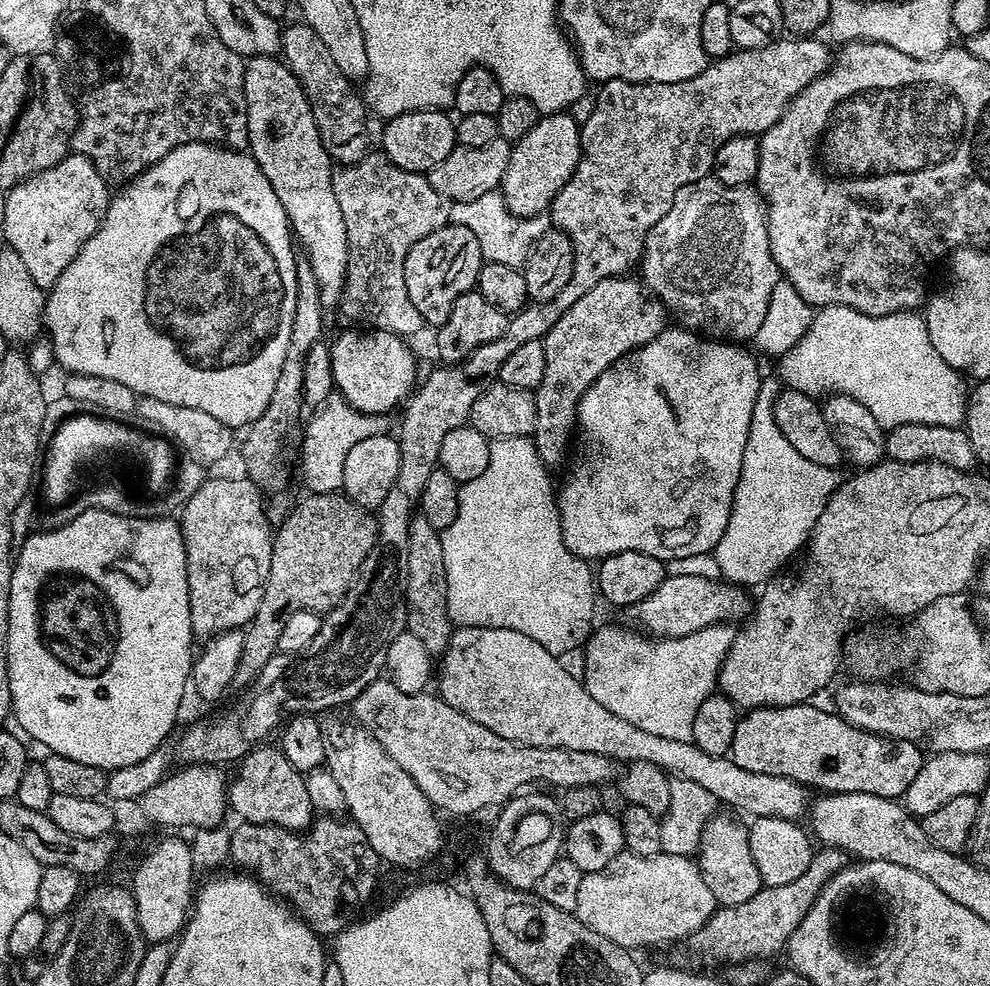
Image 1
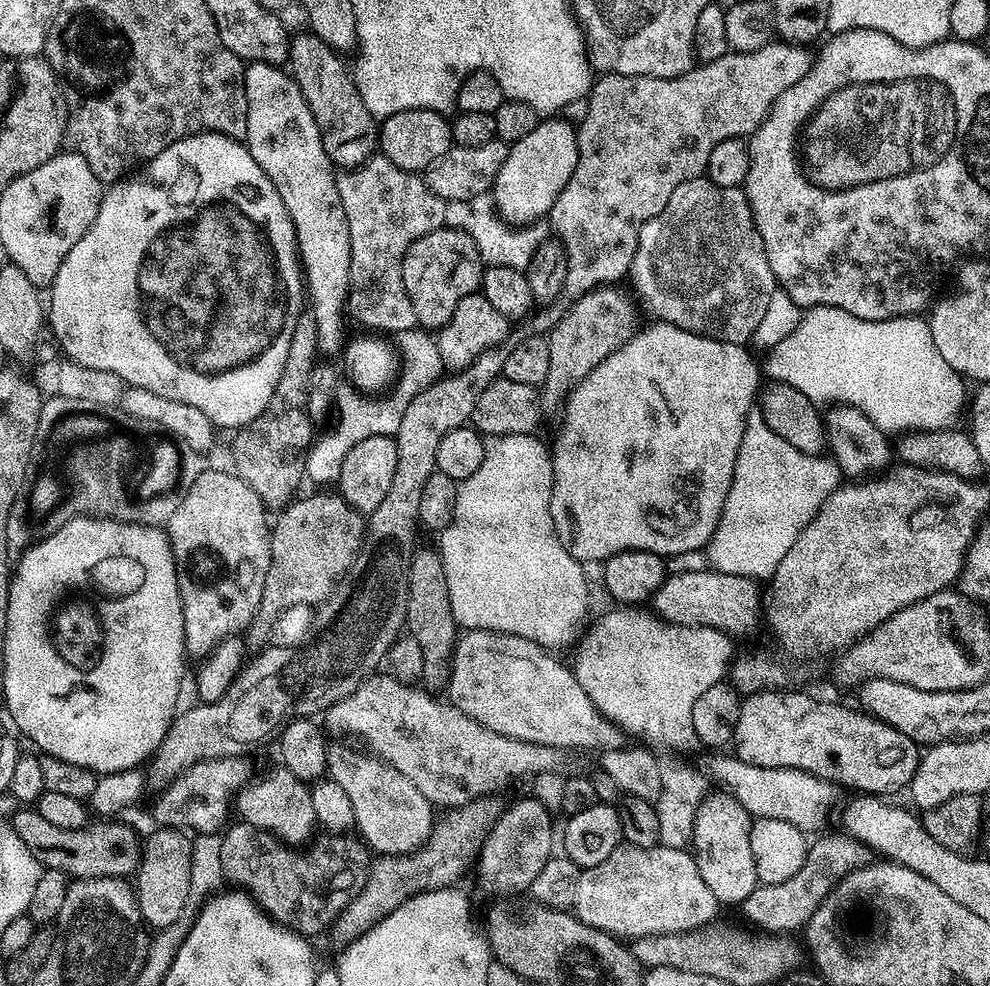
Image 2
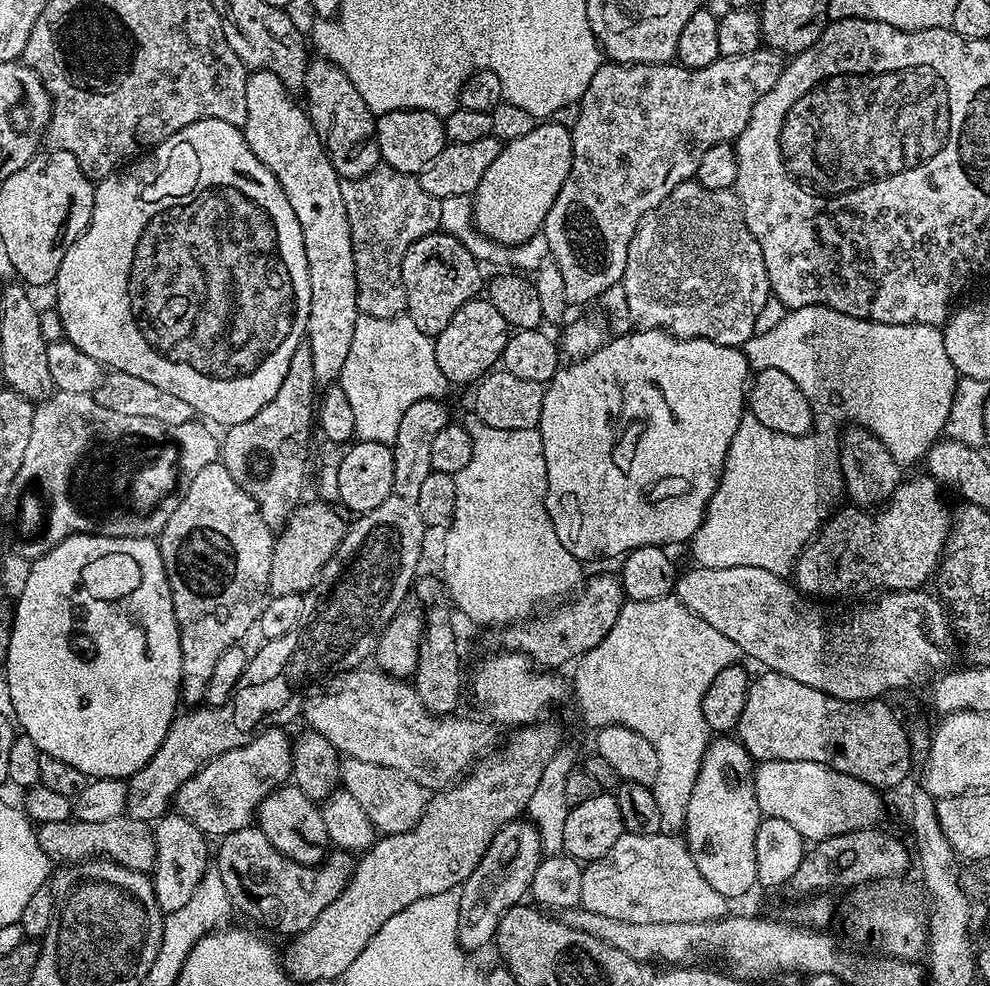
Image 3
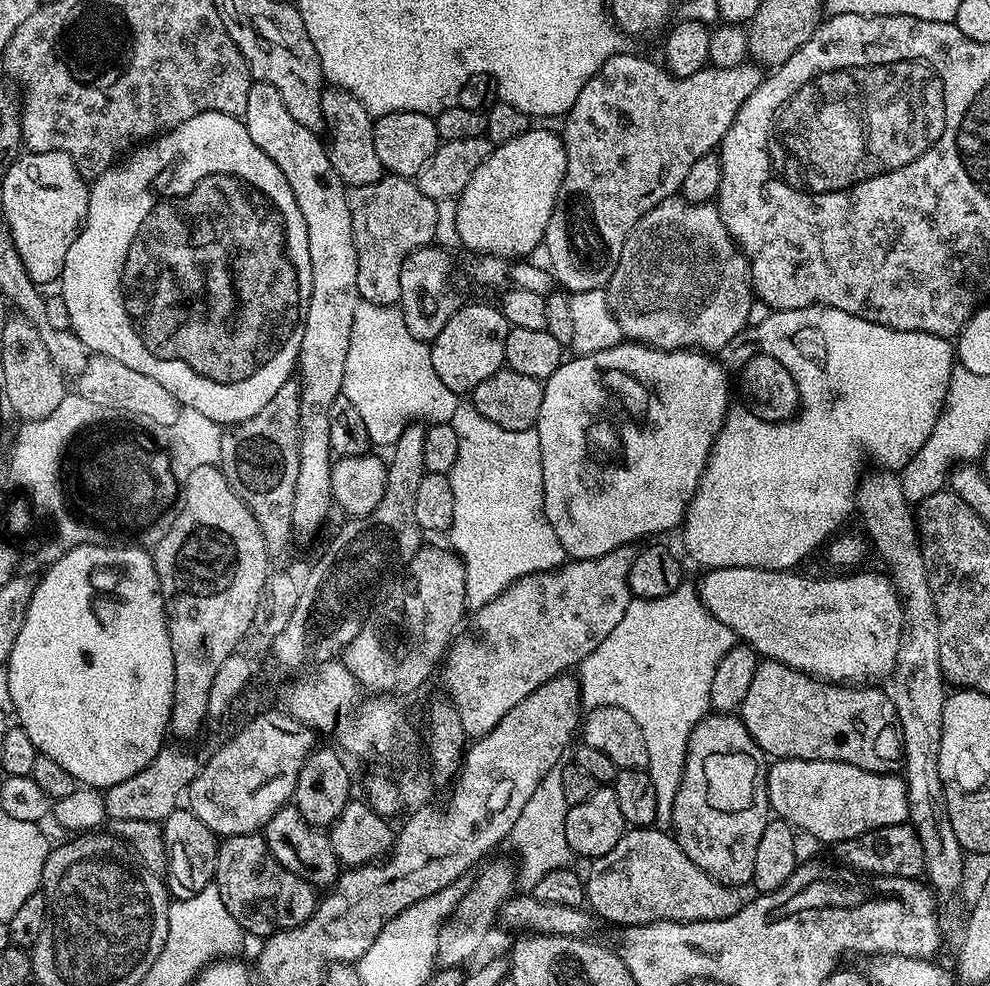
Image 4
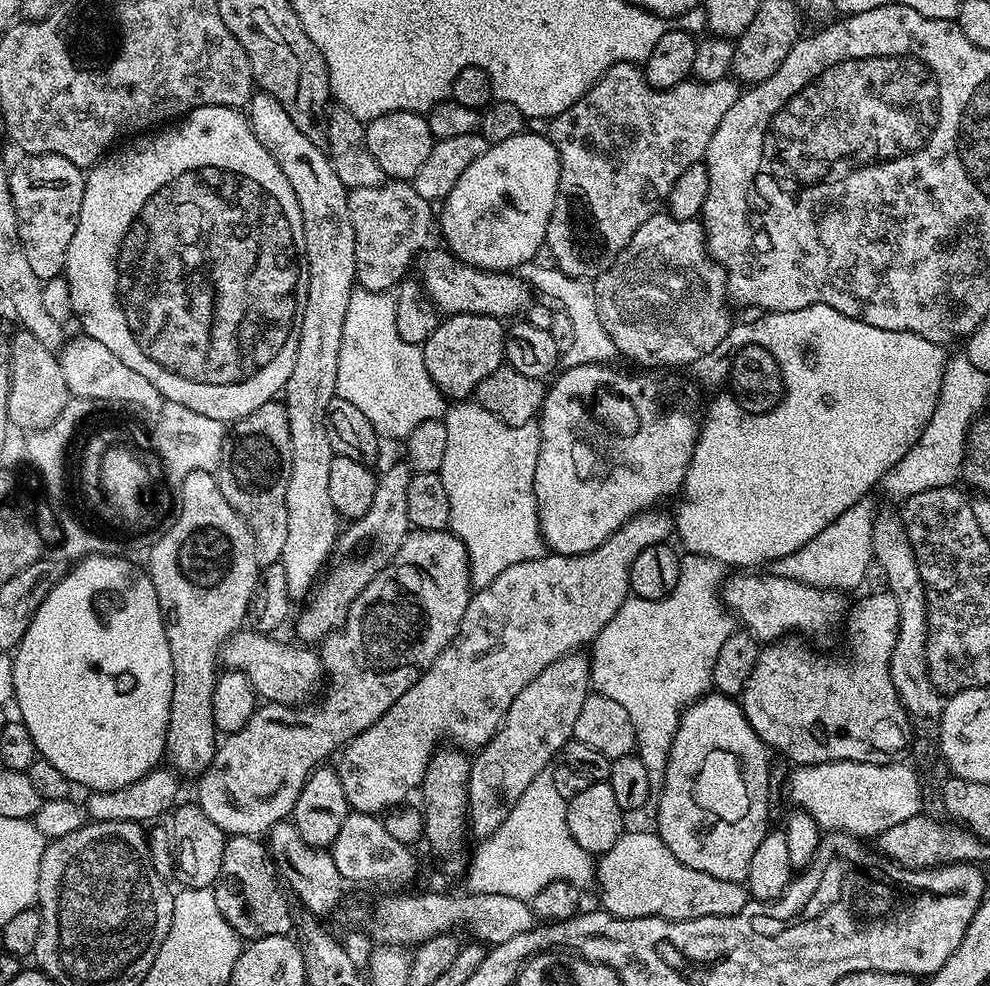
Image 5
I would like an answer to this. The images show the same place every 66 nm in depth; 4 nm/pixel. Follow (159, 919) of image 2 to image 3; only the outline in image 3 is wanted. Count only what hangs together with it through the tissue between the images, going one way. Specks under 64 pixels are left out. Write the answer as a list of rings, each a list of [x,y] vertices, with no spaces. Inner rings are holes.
[[[165,814],[155,821],[156,834],[156,864],[152,867],[150,879],[152,889],[160,911],[167,914],[186,906],[190,902],[190,894],[202,882],[204,873],[210,868],[210,848],[208,852],[209,837],[194,826],[184,816],[179,814]]]

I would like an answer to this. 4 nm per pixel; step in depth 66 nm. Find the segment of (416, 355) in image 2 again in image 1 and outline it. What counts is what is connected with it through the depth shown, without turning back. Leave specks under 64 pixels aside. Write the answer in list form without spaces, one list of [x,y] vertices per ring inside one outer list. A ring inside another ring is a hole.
[[[336,394],[319,405],[312,417],[307,417],[308,433],[304,436],[304,445],[300,448],[300,468],[304,471],[304,484],[309,493],[340,492],[344,486],[344,467],[346,454],[358,446],[365,438],[383,436],[389,431],[383,415],[360,412],[349,406],[343,396]]]

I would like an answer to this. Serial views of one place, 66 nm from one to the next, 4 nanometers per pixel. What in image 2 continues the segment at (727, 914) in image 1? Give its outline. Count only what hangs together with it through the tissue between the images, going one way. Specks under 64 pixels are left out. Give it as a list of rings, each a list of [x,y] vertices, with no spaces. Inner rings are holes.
[[[847,834],[841,836],[824,836],[821,840],[813,839],[808,845],[806,862],[802,862],[802,870],[786,878],[786,882],[773,884],[760,884],[746,898],[742,911],[757,924],[757,929],[765,933],[796,934],[807,925],[815,910],[830,895],[843,879],[852,872],[873,863],[872,849],[863,844],[861,840]]]

